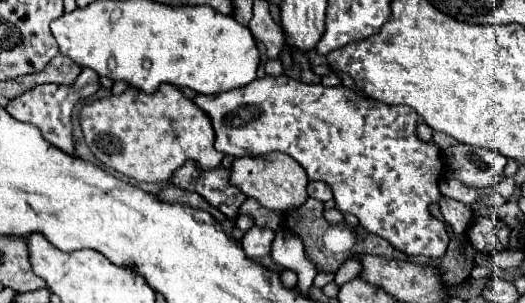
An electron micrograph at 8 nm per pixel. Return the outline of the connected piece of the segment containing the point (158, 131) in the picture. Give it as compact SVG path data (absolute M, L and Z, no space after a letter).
M163 83L155 95L127 89L117 97L95 101L81 111L85 143L93 155L107 167L125 177L145 183L169 183L171 175L185 163L193 161L201 171L221 165L223 153L215 151L215 133L209 115L187 99L179 87Z

